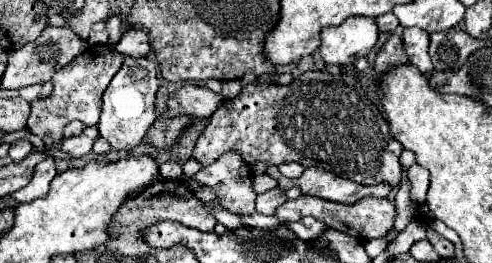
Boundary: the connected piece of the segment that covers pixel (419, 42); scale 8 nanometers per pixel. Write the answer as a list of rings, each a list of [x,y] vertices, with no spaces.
[[[406,28],[402,32],[402,42],[404,42],[404,52],[410,58],[410,64],[414,64],[424,74],[432,72],[432,62],[428,56],[428,42],[430,42],[428,32],[418,28]]]

